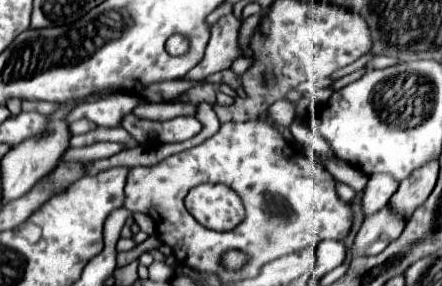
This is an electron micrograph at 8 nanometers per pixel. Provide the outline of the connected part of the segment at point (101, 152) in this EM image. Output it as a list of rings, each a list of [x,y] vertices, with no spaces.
[[[93,143],[91,147],[85,149],[67,149],[61,157],[61,161],[93,161],[93,159],[103,159],[103,157],[111,157],[115,153],[123,151],[123,147],[119,143]]]

